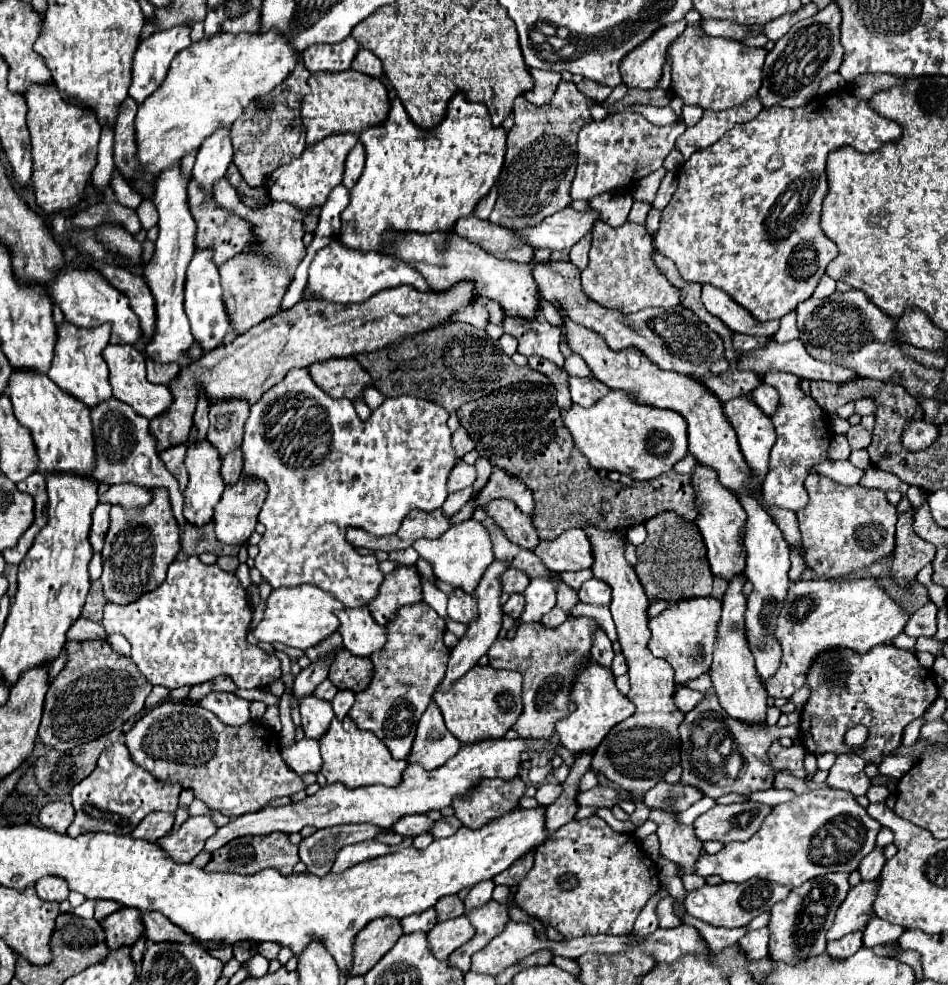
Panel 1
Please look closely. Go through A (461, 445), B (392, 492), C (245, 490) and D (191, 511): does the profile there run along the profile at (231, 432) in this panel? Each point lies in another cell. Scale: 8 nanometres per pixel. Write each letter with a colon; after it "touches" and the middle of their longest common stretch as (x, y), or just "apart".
A: apart
B: touches (243, 426)
C: apart
D: touches (214, 448)

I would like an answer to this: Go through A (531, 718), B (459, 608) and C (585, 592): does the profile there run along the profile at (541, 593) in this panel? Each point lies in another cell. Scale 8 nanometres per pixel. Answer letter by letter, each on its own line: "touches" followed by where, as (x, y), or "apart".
A: touches (530, 622)
B: apart
C: apart

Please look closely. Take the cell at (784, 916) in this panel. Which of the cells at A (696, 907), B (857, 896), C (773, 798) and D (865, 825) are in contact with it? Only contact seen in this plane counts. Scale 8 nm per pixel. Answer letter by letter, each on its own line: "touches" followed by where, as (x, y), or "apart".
A: touches (779, 901)
B: touches (835, 913)
C: apart
D: touches (819, 875)

